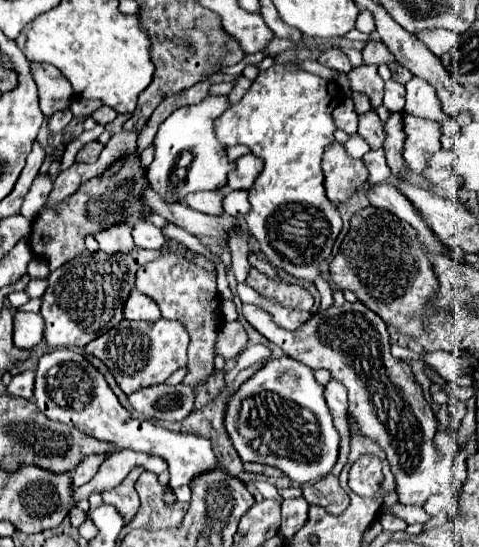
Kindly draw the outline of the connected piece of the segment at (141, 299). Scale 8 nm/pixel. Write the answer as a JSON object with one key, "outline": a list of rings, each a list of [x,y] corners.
{"outline":[[[133,291],[129,295],[125,309],[123,309],[123,315],[129,321],[147,321],[147,323],[161,319],[161,313],[159,313],[159,307],[155,305],[155,301],[139,291]]]}

